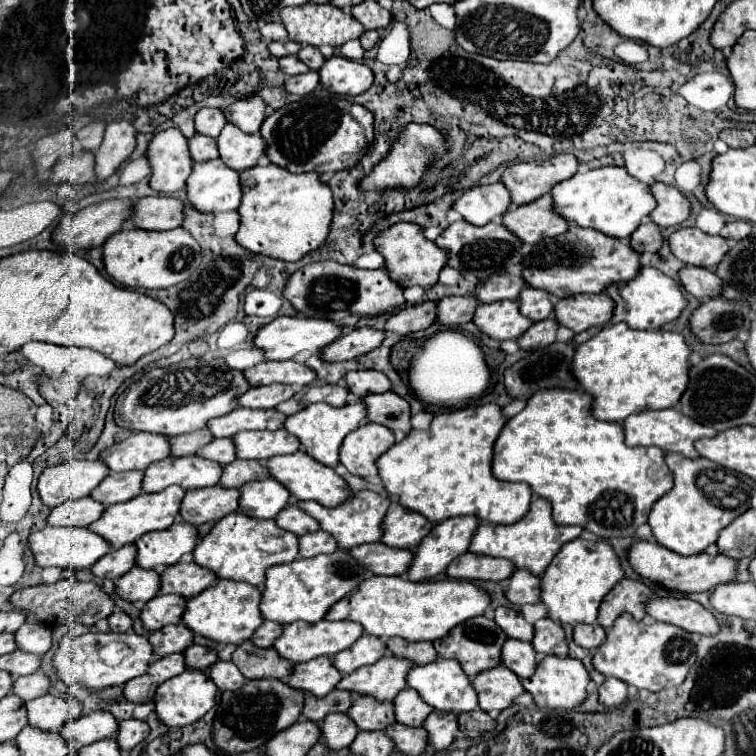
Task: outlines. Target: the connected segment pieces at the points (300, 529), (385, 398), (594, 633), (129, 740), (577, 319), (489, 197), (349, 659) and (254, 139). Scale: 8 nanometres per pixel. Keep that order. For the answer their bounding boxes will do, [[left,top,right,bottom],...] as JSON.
[[275,505,319,537],[359,391,411,431],[573,623,605,649],[117,719,149,751],[553,295,613,333],[453,181,511,225],[333,635,387,673],[217,123,265,171]]

